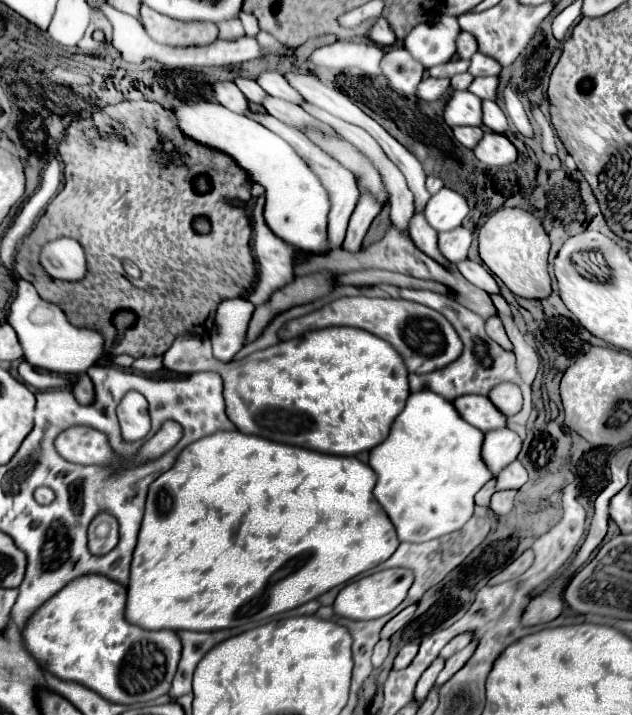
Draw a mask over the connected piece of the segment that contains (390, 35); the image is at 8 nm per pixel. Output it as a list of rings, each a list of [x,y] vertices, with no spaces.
[[[380,18],[380,20],[374,24],[374,28],[370,30],[370,40],[374,40],[376,44],[380,44],[380,46],[384,46],[384,48],[394,44],[394,32],[392,32],[390,24],[388,24],[384,18]]]

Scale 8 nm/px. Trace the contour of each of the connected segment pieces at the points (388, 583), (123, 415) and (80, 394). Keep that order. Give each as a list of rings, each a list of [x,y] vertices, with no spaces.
[[[390,568],[390,570],[374,572],[374,574],[366,576],[366,578],[360,578],[356,582],[350,582],[348,586],[344,586],[340,590],[340,594],[336,596],[334,612],[338,616],[350,618],[350,620],[380,618],[380,616],[392,612],[406,598],[412,582],[414,582],[414,574],[408,568]]]
[[[126,392],[122,402],[118,404],[118,420],[122,426],[124,438],[146,436],[150,428],[148,402],[140,392]]]
[[[84,372],[76,374],[76,382],[72,386],[72,394],[80,404],[90,404],[92,402],[94,388],[92,388],[92,382],[90,382],[88,374],[84,374]]]

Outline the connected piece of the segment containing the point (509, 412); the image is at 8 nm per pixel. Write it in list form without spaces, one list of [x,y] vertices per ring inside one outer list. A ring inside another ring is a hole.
[[[512,382],[498,384],[496,388],[492,388],[492,392],[488,394],[488,398],[506,416],[514,416],[522,408],[522,390],[520,390],[518,384],[512,384]]]

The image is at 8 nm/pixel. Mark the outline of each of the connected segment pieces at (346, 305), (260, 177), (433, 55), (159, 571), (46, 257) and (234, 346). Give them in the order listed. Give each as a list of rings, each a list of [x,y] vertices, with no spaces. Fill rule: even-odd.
[[[354,296],[354,298],[338,298],[320,310],[314,310],[306,316],[294,318],[286,322],[278,338],[280,340],[290,340],[306,330],[318,330],[318,328],[328,328],[328,326],[352,326],[352,328],[362,328],[368,330],[386,342],[390,342],[406,360],[406,366],[412,374],[428,374],[446,368],[454,360],[460,358],[460,352],[464,350],[464,344],[460,342],[458,332],[454,326],[436,310],[422,306],[418,302],[410,300],[394,300],[394,298],[366,298],[366,296]]]
[[[182,104],[180,108],[176,108],[176,114],[180,130],[186,136],[232,156],[248,172],[248,178],[252,182],[266,188],[264,218],[278,238],[310,254],[326,254],[330,250],[326,228],[326,216],[330,210],[328,194],[320,180],[312,174],[312,170],[304,164],[304,160],[292,150],[286,140],[282,140],[280,136],[244,114],[228,112],[220,104]]]
[[[440,16],[432,24],[418,24],[404,40],[404,48],[426,68],[444,64],[456,54],[456,38],[462,32],[454,16]]]
[[[240,430],[234,432],[216,432],[212,436],[200,438],[180,452],[172,470],[164,472],[152,486],[146,502],[146,518],[140,530],[140,540],[134,550],[130,584],[128,584],[128,600],[126,600],[126,620],[144,628],[144,630],[196,630],[210,632],[222,628],[234,628],[244,624],[262,622],[274,614],[292,610],[302,606],[320,594],[328,592],[334,586],[346,584],[354,576],[376,568],[384,560],[388,560],[398,548],[396,528],[386,516],[384,508],[376,502],[372,490],[376,486],[376,472],[360,462],[354,456],[332,456],[314,452],[300,446],[288,446],[280,442],[272,442],[254,434],[244,434]]]
[[[58,238],[42,248],[44,270],[60,280],[80,280],[86,274],[82,246],[72,238]]]
[[[244,298],[224,300],[218,306],[214,328],[212,328],[212,348],[214,356],[222,362],[230,362],[246,342],[248,322],[252,318],[254,304]]]

